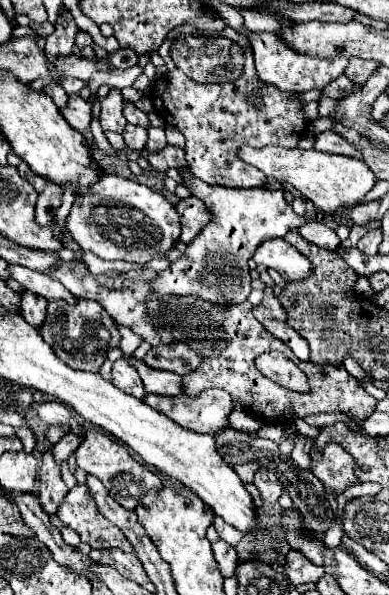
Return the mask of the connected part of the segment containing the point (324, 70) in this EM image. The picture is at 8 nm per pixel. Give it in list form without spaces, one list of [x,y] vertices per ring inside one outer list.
[[[241,25],[237,31],[241,35],[245,35],[251,43],[253,57],[255,57],[255,69],[257,69],[259,79],[279,87],[281,91],[303,93],[303,91],[309,91],[309,89],[323,89],[329,81],[339,77],[347,67],[345,57],[323,57],[321,59],[321,57],[311,57],[311,55],[305,55],[305,53],[297,53],[275,31],[249,31],[245,25]]]

